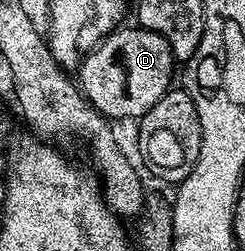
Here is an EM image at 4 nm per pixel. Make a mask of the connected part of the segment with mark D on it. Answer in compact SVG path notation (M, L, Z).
M136 24L127 26L102 38L82 57L81 65L75 71L81 93L99 113L110 120L139 120L151 107L159 104L161 97L174 85L175 59L167 40Z

